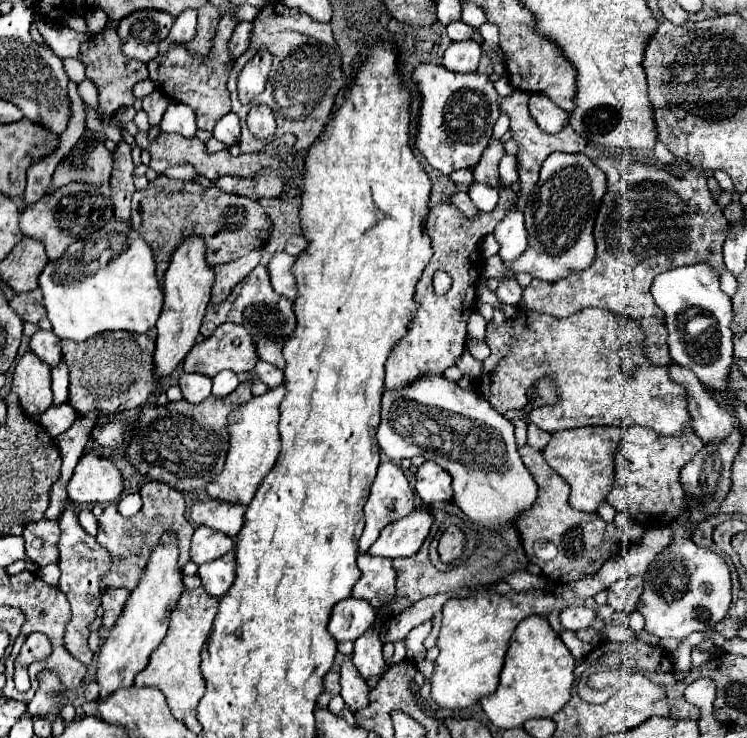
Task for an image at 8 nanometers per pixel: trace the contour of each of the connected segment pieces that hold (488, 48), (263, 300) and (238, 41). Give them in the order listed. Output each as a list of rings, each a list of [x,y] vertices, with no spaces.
[[[485,22],[481,28],[479,28],[481,36],[483,36],[483,50],[485,52],[493,52],[493,48],[499,46],[499,32],[497,32],[497,26],[493,26],[491,22]]]
[[[257,266],[249,274],[249,278],[245,278],[241,284],[237,284],[223,302],[209,304],[209,310],[207,310],[203,326],[201,326],[201,334],[205,338],[211,336],[213,330],[217,326],[221,326],[223,322],[233,322],[233,324],[245,326],[245,330],[249,330],[249,334],[253,334],[259,360],[265,360],[265,362],[277,366],[279,370],[285,370],[283,344],[285,344],[285,338],[289,338],[289,334],[293,334],[293,330],[297,326],[297,318],[293,314],[293,302],[289,298],[281,298],[281,294],[277,294],[273,290],[267,266]]]
[[[241,22],[237,26],[237,30],[231,36],[229,42],[229,50],[233,54],[233,58],[239,58],[245,50],[249,50],[249,34],[253,32],[253,24],[251,22]]]

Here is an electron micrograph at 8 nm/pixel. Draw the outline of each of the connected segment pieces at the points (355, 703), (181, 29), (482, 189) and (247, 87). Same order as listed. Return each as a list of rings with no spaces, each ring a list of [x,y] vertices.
[[[351,658],[341,664],[341,696],[351,712],[357,712],[369,702],[369,686],[367,680],[357,672]]]
[[[188,9],[174,21],[168,37],[159,45],[159,54],[165,54],[171,42],[189,42],[196,34],[197,11]]]
[[[471,182],[471,202],[483,210],[483,212],[491,212],[497,206],[499,200],[499,188],[495,186],[487,186],[483,182]]]
[[[257,50],[253,60],[241,70],[237,90],[239,90],[239,100],[243,104],[253,104],[253,100],[265,90],[269,78],[269,66],[271,66],[269,52]]]

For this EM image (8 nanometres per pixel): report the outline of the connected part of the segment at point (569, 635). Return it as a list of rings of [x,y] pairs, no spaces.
[[[563,630],[563,632],[559,634],[559,638],[565,642],[565,646],[569,648],[569,652],[573,654],[573,658],[575,658],[577,662],[581,662],[581,660],[593,650],[591,644],[581,642],[581,640],[575,636],[575,632],[571,632],[571,630]]]

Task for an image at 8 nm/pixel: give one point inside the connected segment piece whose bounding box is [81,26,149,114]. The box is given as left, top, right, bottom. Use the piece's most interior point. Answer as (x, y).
(114, 75)

